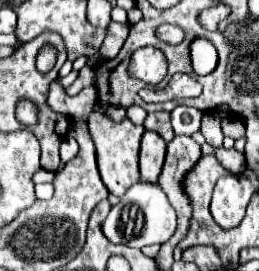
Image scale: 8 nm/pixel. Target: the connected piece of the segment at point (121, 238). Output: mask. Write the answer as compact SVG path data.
M147 182L131 186L119 200L119 204L111 208L107 220L103 222L103 232L111 242L127 244L131 248L143 248L147 244L163 244L175 234L175 230L177 230L177 214L171 208L171 202L167 200L167 196L163 196L159 184Z

